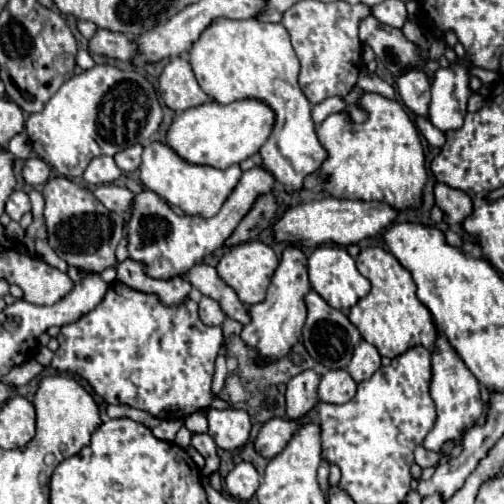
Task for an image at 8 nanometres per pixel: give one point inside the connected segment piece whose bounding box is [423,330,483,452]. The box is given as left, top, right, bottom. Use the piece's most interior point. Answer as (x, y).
(455, 391)

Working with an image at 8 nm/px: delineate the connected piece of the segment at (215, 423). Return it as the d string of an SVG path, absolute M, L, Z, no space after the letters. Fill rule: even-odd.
M229 408L229 410L207 410L209 420L209 436L223 450L235 452L247 444L251 432L251 418L245 410Z

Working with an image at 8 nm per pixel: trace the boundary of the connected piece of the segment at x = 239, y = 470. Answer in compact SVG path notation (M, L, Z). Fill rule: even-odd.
M239 462L225 478L227 492L235 500L249 500L259 488L259 474L251 462Z

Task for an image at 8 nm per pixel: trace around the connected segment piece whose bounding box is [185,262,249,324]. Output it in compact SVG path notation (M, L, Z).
M205 262L195 264L185 278L191 282L193 288L197 288L203 296L209 296L221 304L221 310L227 318L233 318L241 324L249 324L247 308L239 302L237 294L217 276L217 270Z

